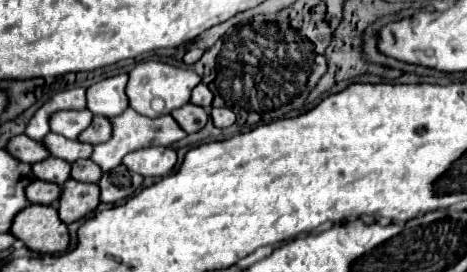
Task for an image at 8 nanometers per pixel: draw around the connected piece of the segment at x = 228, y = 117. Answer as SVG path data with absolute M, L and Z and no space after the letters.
M227 107L223 109L211 109L211 117L213 117L213 123L215 127L229 127L235 123L235 113Z

